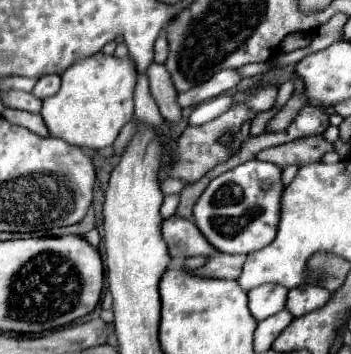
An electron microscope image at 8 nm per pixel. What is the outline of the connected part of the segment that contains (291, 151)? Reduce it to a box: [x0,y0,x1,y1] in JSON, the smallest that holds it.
[256,136,334,168]

